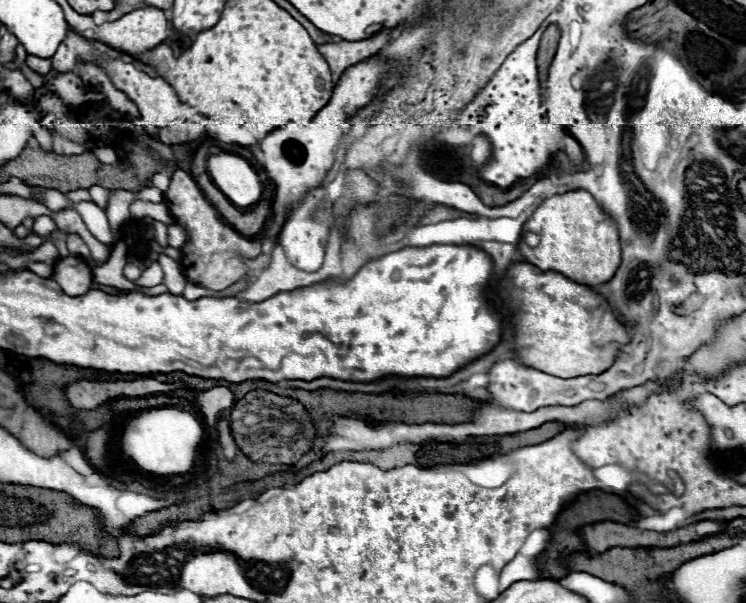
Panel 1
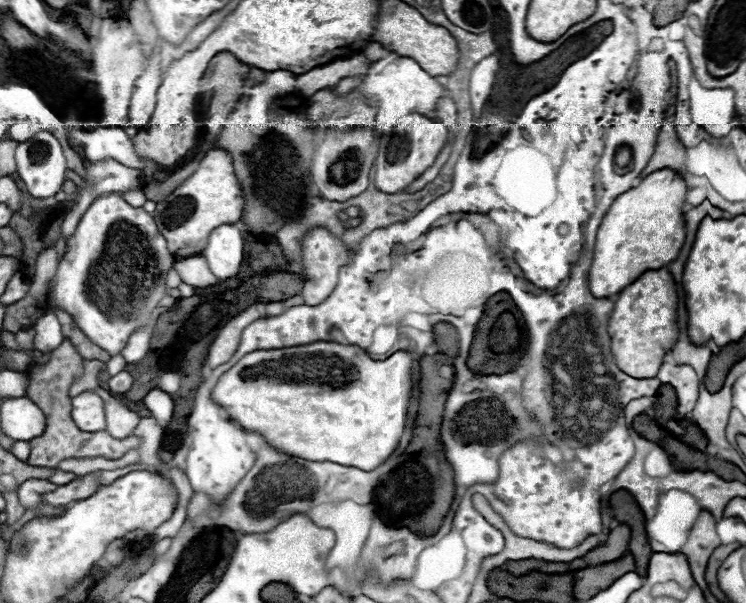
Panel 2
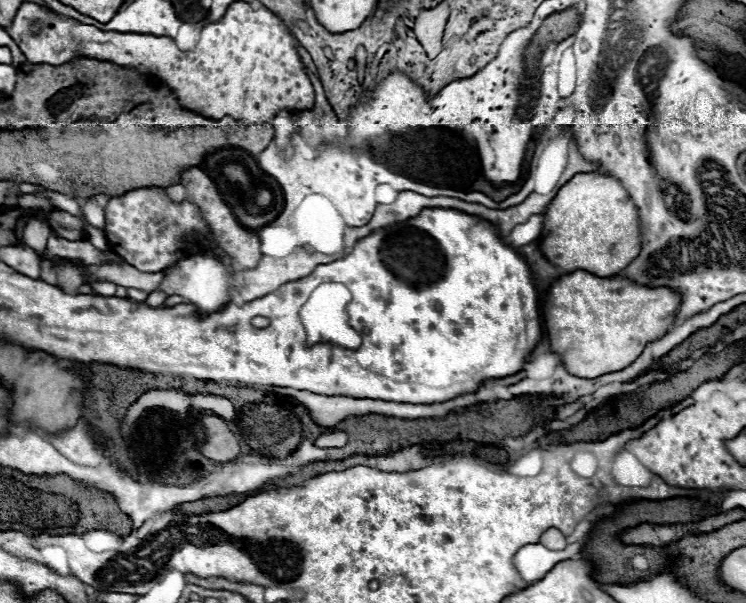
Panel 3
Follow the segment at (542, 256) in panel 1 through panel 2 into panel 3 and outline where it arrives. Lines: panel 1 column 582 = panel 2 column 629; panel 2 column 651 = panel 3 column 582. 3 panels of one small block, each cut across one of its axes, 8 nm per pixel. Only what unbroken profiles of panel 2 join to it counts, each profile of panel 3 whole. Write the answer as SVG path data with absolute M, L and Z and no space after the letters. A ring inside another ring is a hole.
M576 174L568 180L544 212L542 244L544 258L566 270L586 270L608 278L624 270L640 252L638 212L622 184L606 174Z

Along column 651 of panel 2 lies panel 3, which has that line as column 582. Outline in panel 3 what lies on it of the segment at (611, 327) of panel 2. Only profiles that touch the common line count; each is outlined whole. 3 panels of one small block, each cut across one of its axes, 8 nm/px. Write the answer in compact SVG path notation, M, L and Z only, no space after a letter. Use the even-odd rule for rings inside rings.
M576 270L556 278L544 294L542 316L550 348L560 354L572 376L596 378L630 366L646 348L668 332L678 314L678 294L668 288L636 286L626 278L600 278Z

